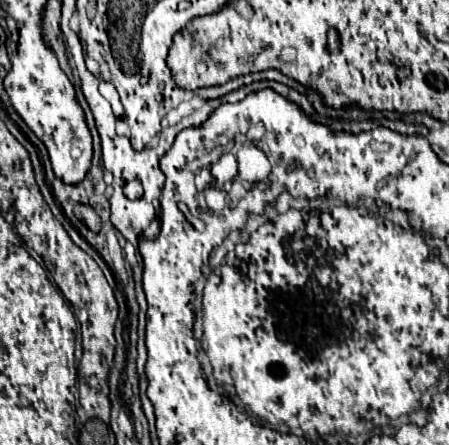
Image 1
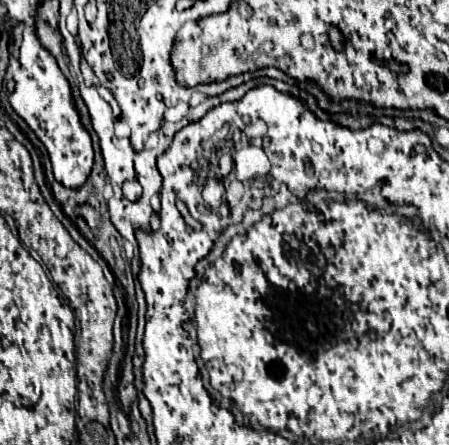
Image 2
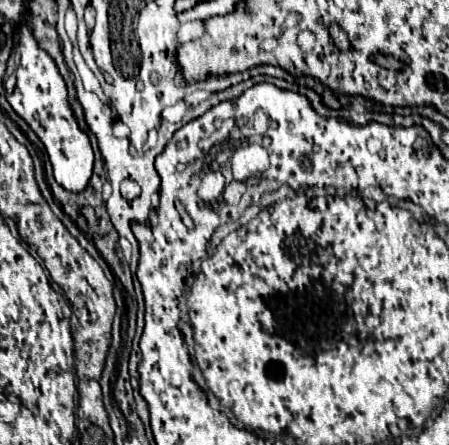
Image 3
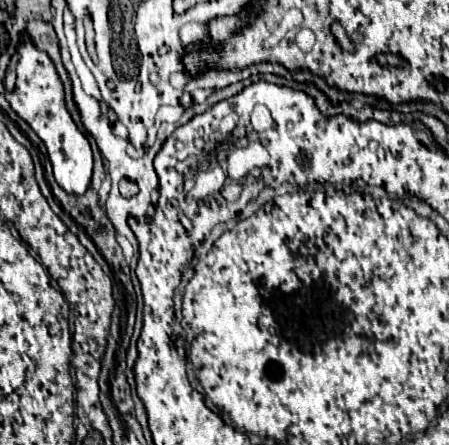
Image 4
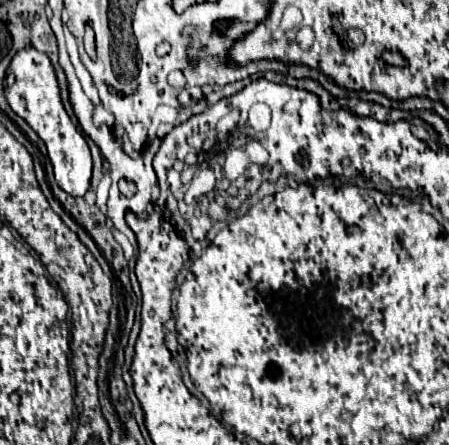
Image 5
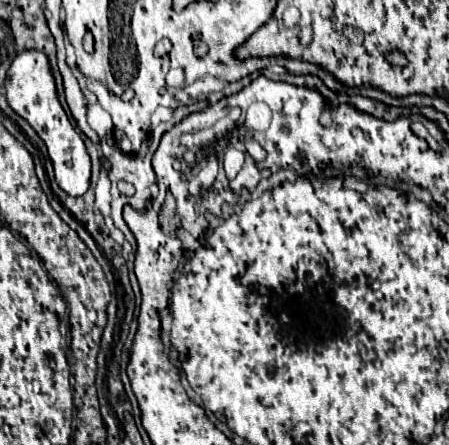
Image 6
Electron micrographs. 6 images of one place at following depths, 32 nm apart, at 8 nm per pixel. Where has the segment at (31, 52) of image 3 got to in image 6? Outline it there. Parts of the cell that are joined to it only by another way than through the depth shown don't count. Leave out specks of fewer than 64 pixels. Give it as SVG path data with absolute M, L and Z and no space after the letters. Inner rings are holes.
M26 50L14 58L6 78L6 98L10 108L16 114L20 114L44 140L50 160L54 164L58 186L70 196L82 196L90 188L90 156L80 134L76 132L76 128L72 126L64 108L58 102L56 84L46 54L38 50Z

